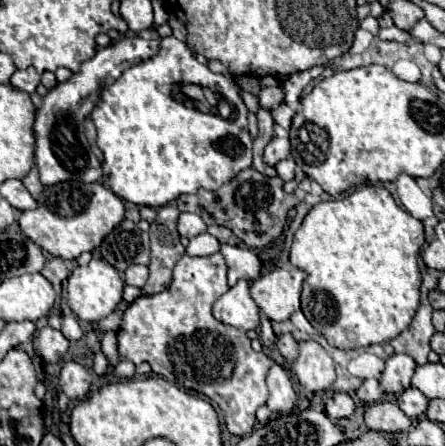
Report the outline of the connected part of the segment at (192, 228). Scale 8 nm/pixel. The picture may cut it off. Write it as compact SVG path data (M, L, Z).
M184 212L180 214L178 218L178 232L186 238L194 238L202 232L206 232L206 224L204 220L198 216L198 214L190 214L190 212Z

